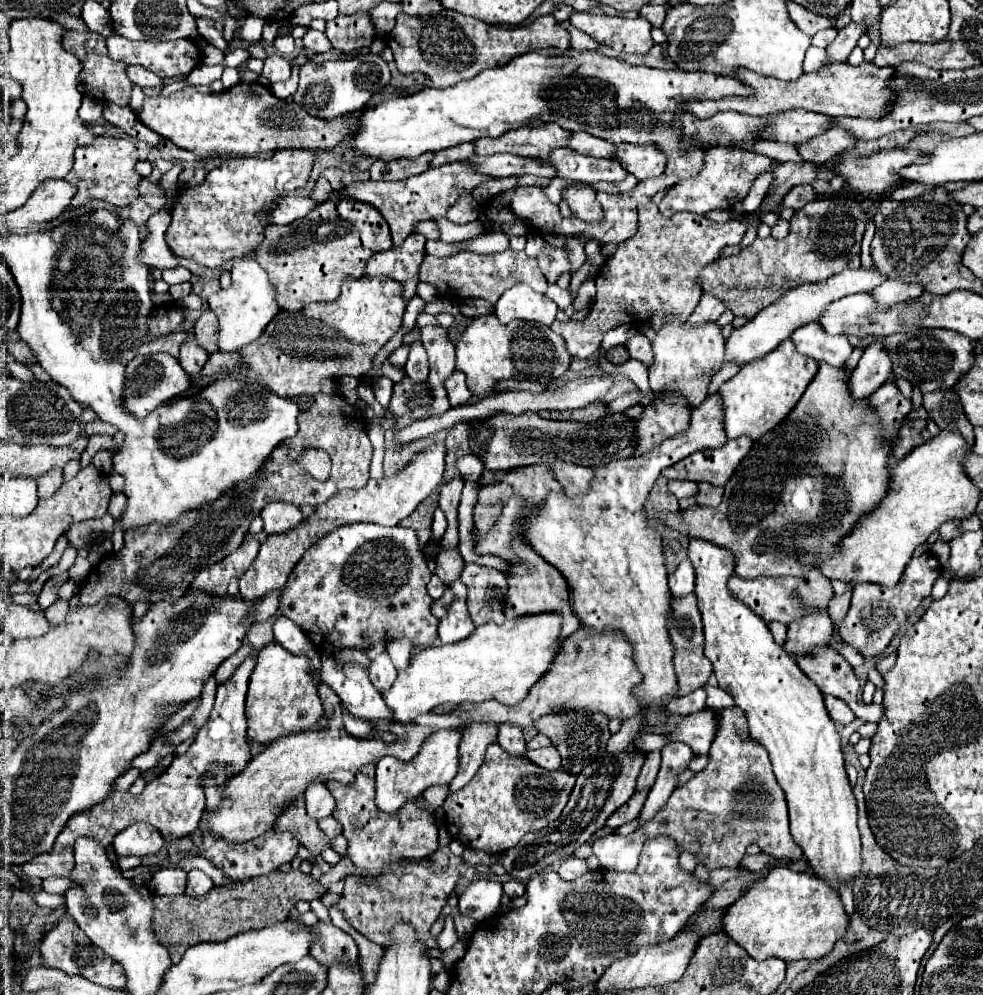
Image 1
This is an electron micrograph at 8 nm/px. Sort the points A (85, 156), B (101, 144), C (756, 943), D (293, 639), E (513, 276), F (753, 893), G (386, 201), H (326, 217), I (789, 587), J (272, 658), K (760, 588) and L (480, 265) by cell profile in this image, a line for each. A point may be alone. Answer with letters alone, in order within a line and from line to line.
A B
C F
D
E L
G
H
I K
J

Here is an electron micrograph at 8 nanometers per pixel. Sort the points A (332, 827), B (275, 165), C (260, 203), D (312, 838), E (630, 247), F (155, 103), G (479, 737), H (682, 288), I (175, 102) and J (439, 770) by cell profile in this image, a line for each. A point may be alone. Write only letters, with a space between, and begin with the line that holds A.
A
B C
D
E H
F I
G
J

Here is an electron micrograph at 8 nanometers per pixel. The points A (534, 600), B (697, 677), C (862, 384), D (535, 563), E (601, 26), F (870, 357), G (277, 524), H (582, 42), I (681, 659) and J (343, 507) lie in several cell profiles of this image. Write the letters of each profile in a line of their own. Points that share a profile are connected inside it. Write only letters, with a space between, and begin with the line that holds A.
A D
B I
C F
E
G
H
J

